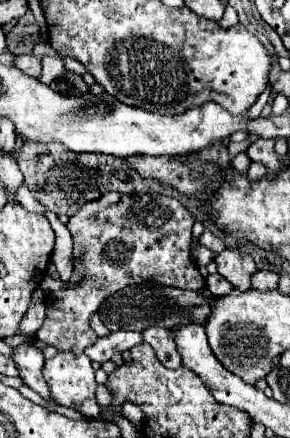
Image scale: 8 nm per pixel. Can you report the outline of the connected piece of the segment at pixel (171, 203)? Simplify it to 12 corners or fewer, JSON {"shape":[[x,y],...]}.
{"shape":[[104,193],[68,221],[74,273],[36,339],[82,353],[90,317],[146,279],[204,289],[194,215]]}

